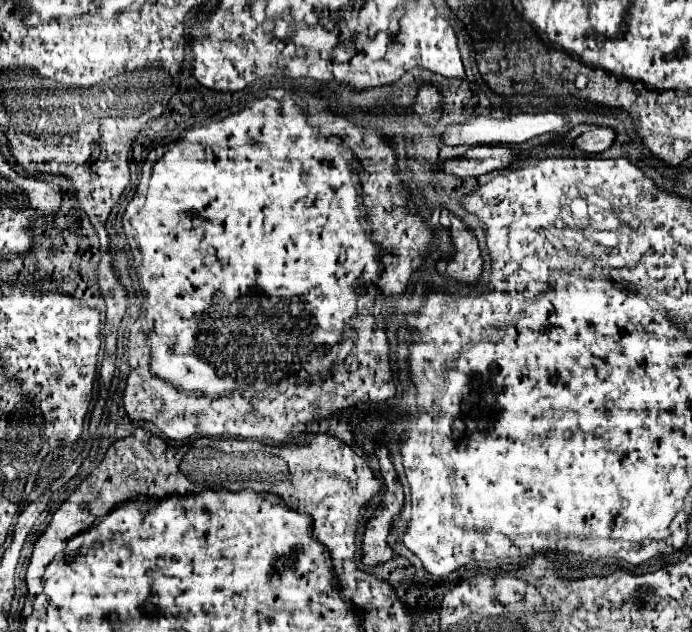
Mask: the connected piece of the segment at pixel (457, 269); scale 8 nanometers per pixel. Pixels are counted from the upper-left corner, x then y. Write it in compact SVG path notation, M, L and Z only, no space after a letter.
M443 210L441 220L443 220L443 214L447 214L447 218L451 222L449 230L451 230L451 238L455 242L455 250L457 250L453 260L447 264L447 274L461 282L471 284L481 276L481 268L483 268L477 238L465 228L465 224L457 216Z

